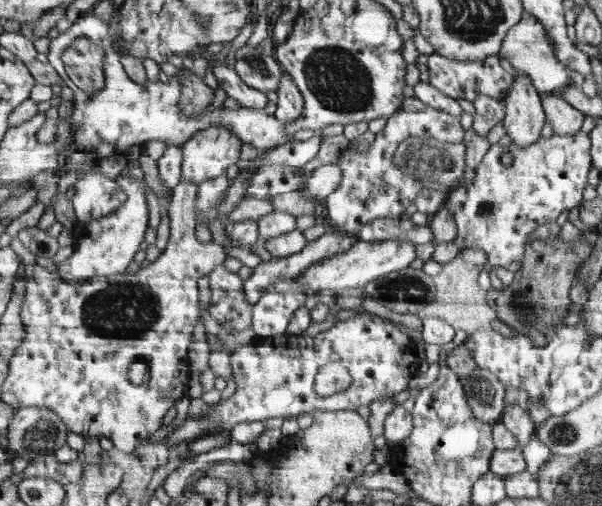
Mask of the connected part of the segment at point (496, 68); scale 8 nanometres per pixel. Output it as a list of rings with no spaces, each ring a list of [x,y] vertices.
[[[433,53],[428,56],[426,65],[430,85],[455,99],[466,99],[473,102],[483,94],[493,98],[504,97],[514,83],[514,71],[505,71],[501,67],[499,54],[491,55],[483,61],[459,61],[459,59],[447,59],[439,53]]]

